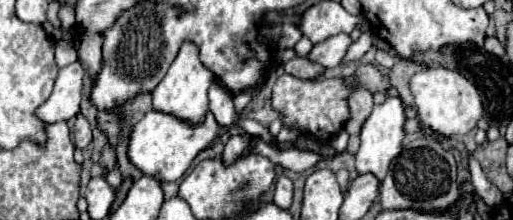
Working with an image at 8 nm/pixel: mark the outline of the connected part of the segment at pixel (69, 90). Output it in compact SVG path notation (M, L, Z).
M80 62L60 68L50 98L44 104L40 104L34 112L36 118L40 118L46 124L74 118L80 112L82 76L84 76L84 70Z

